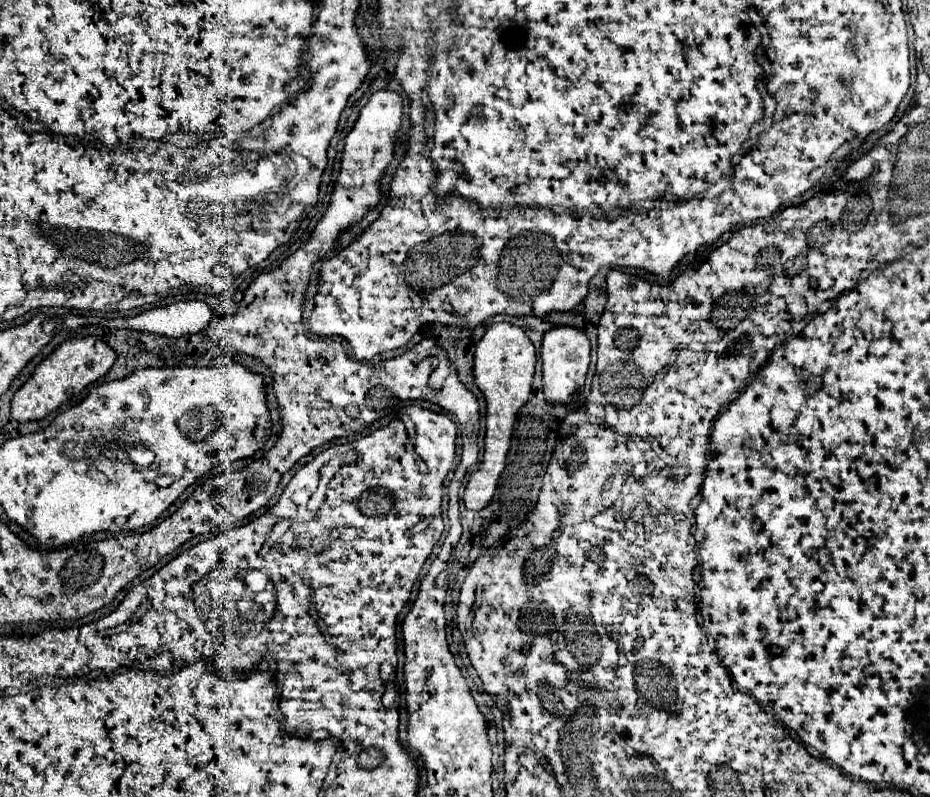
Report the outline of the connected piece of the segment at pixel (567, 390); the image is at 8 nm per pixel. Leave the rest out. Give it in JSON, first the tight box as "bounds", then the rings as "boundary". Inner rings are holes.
{"bounds":[541,327,591,403],"boundary":[[[553,327],[545,331],[543,345],[541,345],[541,359],[543,359],[543,387],[545,397],[549,403],[567,403],[575,391],[583,389],[589,359],[591,359],[591,345],[585,331],[575,327]]]}

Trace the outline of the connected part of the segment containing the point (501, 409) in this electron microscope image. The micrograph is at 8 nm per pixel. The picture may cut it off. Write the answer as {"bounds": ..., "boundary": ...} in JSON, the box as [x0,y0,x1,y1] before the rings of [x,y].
{"bounds":[463,323,537,511],"boundary":[[[511,323],[491,325],[487,333],[481,337],[481,341],[477,343],[473,373],[475,373],[475,383],[487,401],[487,433],[485,433],[483,463],[479,471],[471,473],[463,497],[465,507],[471,511],[481,511],[493,499],[499,477],[505,469],[505,459],[511,445],[511,433],[513,433],[517,413],[531,395],[531,379],[535,373],[535,363],[537,363],[537,355],[533,343],[529,341],[529,337],[521,327],[515,327]]]}

